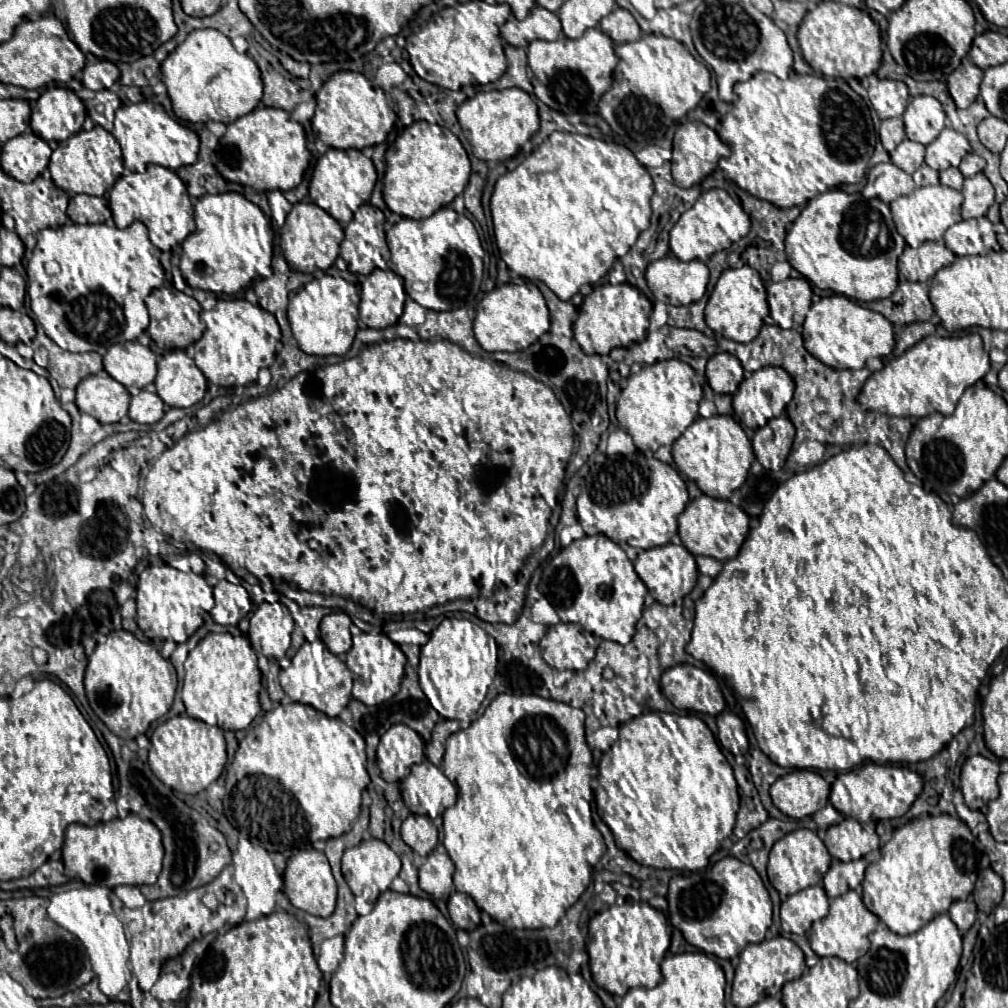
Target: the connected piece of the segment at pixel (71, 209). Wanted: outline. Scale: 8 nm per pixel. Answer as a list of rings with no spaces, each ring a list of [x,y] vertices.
[[[74,195],[72,203],[68,203],[68,217],[74,223],[106,223],[112,219],[106,201],[90,195]]]

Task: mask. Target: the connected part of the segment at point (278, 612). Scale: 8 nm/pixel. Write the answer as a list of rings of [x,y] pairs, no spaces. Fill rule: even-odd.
[[[262,603],[250,617],[248,637],[256,653],[272,659],[282,659],[291,646],[295,623],[282,603]]]

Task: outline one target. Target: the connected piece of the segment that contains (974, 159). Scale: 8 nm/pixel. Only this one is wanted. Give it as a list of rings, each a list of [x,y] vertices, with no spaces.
[[[968,153],[968,155],[962,159],[962,163],[960,163],[960,171],[962,171],[964,177],[976,175],[976,173],[980,173],[984,167],[986,167],[986,161],[984,161],[982,157],[978,157],[976,153]]]

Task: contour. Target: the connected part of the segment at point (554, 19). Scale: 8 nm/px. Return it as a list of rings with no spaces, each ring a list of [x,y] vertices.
[[[538,5],[530,11],[530,15],[524,21],[512,19],[506,21],[500,29],[500,35],[514,47],[524,47],[524,41],[530,43],[536,39],[556,41],[560,33],[562,33],[562,25],[558,15]]]

